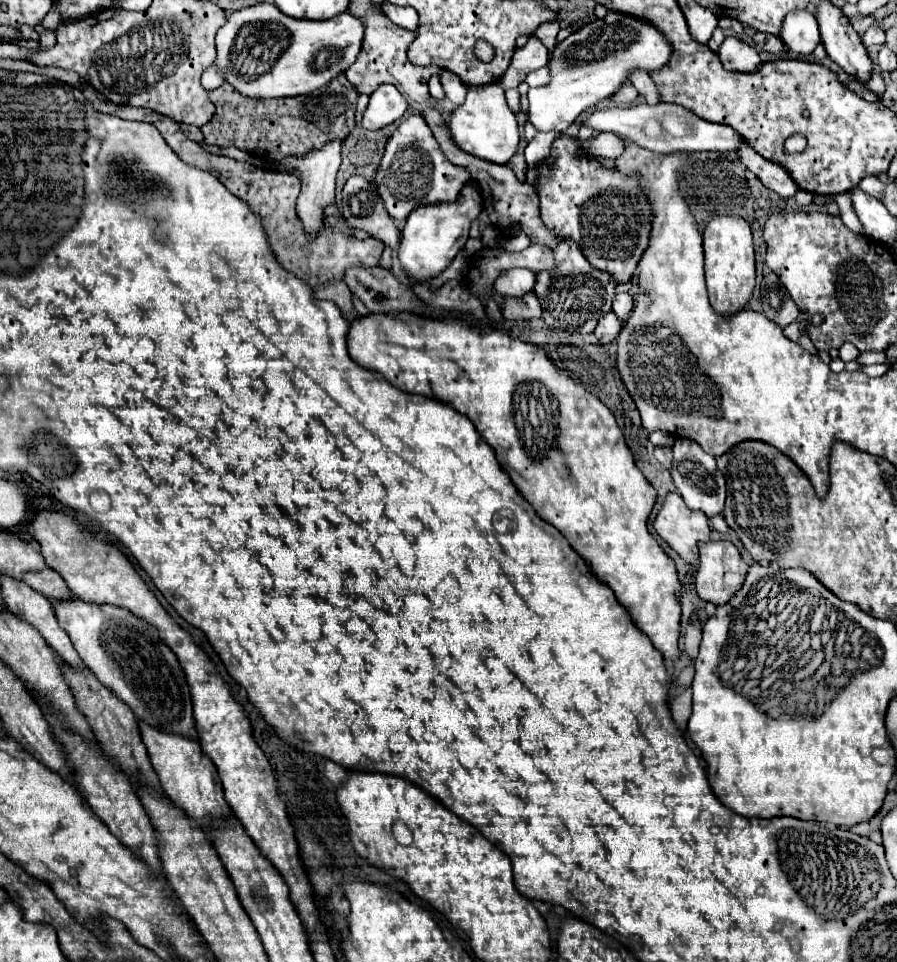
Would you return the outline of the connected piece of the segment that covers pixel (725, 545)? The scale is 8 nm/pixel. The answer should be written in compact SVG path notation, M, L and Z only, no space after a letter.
M731 541L699 543L699 553L701 553L701 559L699 559L699 569L697 569L697 577L695 577L697 595L703 601L709 601L713 605L729 603L729 599L743 587L749 565L741 559L737 547Z

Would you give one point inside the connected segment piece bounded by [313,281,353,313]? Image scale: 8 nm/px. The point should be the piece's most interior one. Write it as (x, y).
(339, 293)

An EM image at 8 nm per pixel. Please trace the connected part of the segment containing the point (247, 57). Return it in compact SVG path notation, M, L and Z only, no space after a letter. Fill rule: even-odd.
M259 3L231 13L227 25L219 29L215 65L225 75L225 81L245 97L297 97L327 85L335 75L343 73L357 59L361 41L363 23L347 11L327 21L309 21L281 15L271 3ZM323 49L335 51L337 61L329 67L317 69L313 61Z

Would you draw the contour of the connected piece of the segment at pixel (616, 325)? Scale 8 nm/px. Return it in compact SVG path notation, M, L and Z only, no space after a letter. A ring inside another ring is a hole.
M609 311L609 315L601 317L601 323L597 323L595 335L597 335L597 339L599 339L601 343L611 343L611 341L619 335L621 327L623 327L623 325L621 325L621 321L617 319L617 315L613 315L613 313Z

